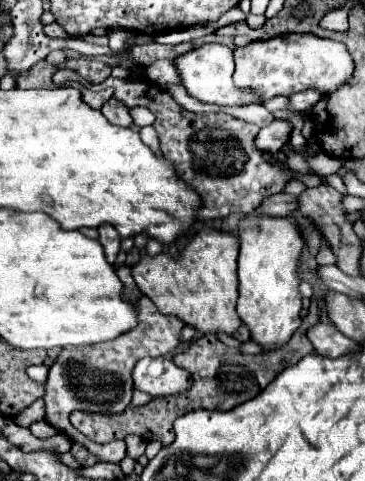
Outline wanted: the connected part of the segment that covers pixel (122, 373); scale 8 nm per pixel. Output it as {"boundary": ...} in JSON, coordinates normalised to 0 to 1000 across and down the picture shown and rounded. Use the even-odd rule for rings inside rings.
{"boundary":[[[386,615],[375,636],[375,678],[342,690],[337,699],[321,699],[315,707],[282,711],[282,715],[249,715],[227,723],[173,723],[134,765],[134,782],[123,794],[123,815],[151,815],[151,852],[129,861],[129,877],[151,886],[162,898],[184,898],[184,906],[200,919],[222,919],[238,936],[249,936],[260,948],[271,948],[277,960],[315,960],[326,965],[342,952],[342,919],[310,915],[282,923],[260,923],[227,902],[216,902],[195,877],[189,857],[227,852],[227,857],[271,857],[271,861],[326,861],[359,840],[364,819],[364,790],[359,773],[375,748],[397,740],[452,740],[490,719],[490,694],[501,686],[501,669],[490,669],[474,657],[447,657],[430,649],[425,632],[403,624],[403,615]]]}

